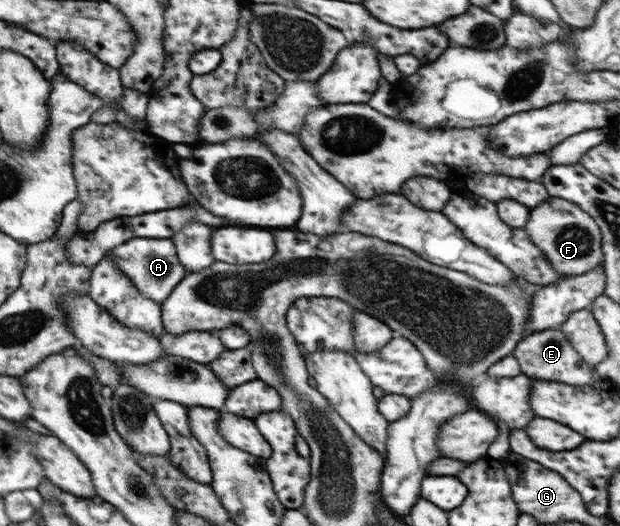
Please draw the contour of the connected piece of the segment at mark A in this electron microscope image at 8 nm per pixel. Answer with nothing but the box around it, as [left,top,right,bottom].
[105,238,187,303]

